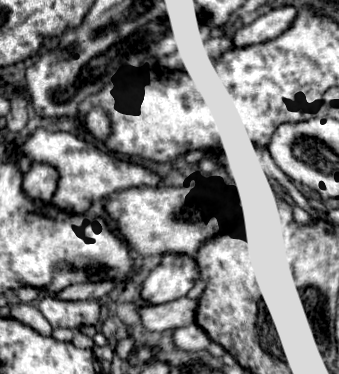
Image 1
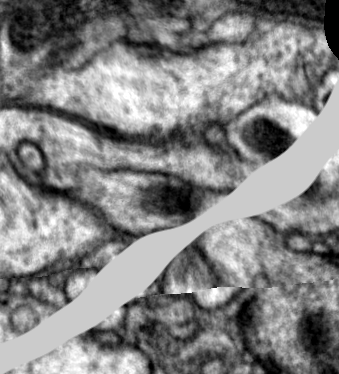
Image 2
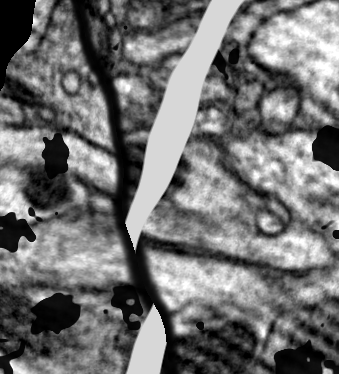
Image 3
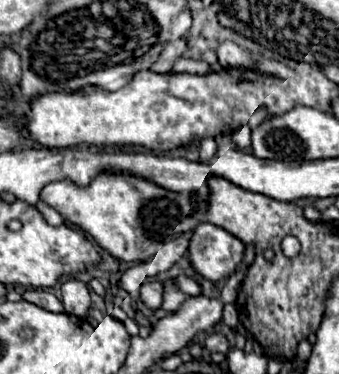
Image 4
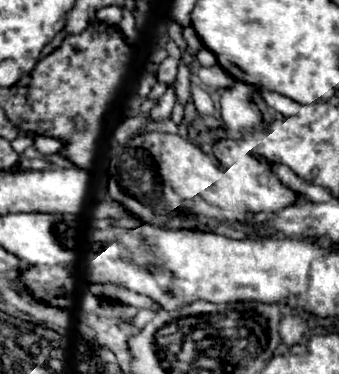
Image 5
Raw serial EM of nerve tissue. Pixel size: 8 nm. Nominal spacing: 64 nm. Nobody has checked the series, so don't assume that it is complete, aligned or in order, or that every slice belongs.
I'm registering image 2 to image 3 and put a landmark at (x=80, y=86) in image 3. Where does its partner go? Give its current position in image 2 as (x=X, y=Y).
(x=276, y=274)

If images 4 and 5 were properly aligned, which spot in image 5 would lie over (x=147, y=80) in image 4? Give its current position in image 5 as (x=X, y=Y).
(x=164, y=293)

